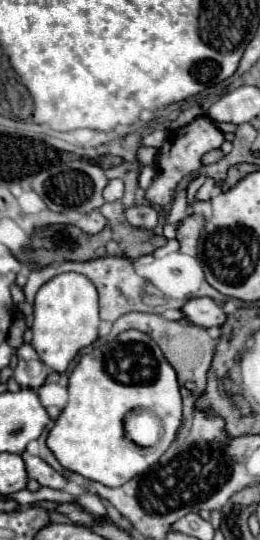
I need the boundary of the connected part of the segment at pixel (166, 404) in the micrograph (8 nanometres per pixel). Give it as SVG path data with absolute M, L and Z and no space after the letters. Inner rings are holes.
M127 330L109 344L85 354L71 372L67 390L69 402L55 420L55 426L47 436L47 446L65 470L105 486L123 486L135 474L141 474L157 462L173 442L181 424L181 394L175 370L171 370L171 364L163 358L159 346L139 330ZM111 374L149 374L151 380L147 384L125 384ZM135 408L153 410L161 418L165 440L151 448L141 448L123 436L123 418Z

